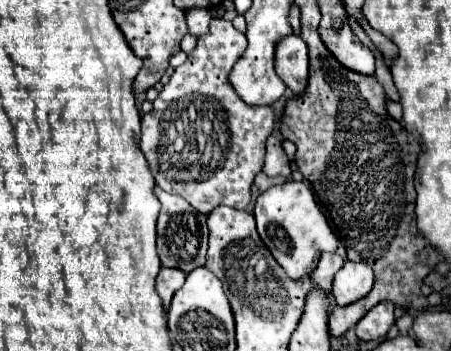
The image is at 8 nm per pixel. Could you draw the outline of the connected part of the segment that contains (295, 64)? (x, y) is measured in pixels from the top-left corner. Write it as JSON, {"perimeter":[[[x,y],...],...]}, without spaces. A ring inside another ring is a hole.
{"perimeter":[[[289,34],[287,38],[281,38],[277,42],[275,50],[275,66],[277,66],[277,76],[283,78],[289,90],[293,94],[301,94],[307,86],[307,44],[303,42],[301,36]]]}

